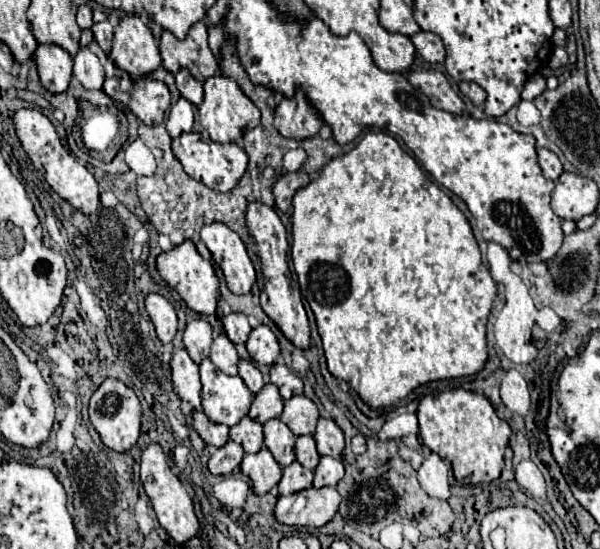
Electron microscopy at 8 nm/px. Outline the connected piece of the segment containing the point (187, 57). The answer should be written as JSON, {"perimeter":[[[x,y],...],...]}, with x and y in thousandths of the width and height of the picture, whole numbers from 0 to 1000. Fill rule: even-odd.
{"perimeter":[[[328,42],[318,49],[315,64],[302,75],[285,56],[272,56],[265,75],[265,93],[272,107],[272,122],[285,133],[298,126],[315,126],[325,144],[342,148],[362,133],[362,107],[345,82],[345,49],[342,42]]]}

